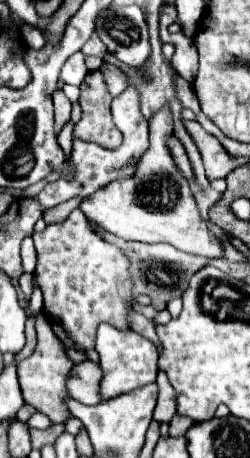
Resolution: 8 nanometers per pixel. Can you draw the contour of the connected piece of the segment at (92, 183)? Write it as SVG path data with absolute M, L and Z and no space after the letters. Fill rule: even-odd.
M128 85L126 91L112 101L112 117L114 117L114 125L122 133L120 147L106 149L98 143L86 143L86 141L76 141L74 139L74 149L72 149L72 155L70 155L70 167L74 169L74 179L70 179L70 181L58 179L58 181L48 183L40 191L38 201L40 201L43 212L69 200L70 197L76 197L76 195L90 197L100 187L106 187L108 183L112 183L116 179L126 179L128 175L136 173L138 161L142 159L144 151L148 151L148 121L140 113L138 93L132 85Z

